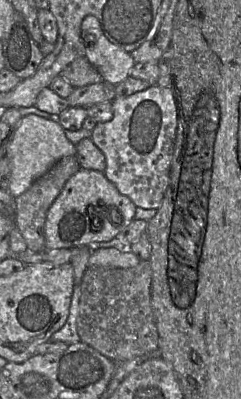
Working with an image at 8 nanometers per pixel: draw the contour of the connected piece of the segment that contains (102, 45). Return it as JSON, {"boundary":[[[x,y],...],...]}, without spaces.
{"boundary":[[[86,16],[81,23],[81,37],[89,32],[90,46],[85,57],[97,69],[103,81],[117,85],[128,76],[135,65],[131,54],[107,40],[98,19]]]}

